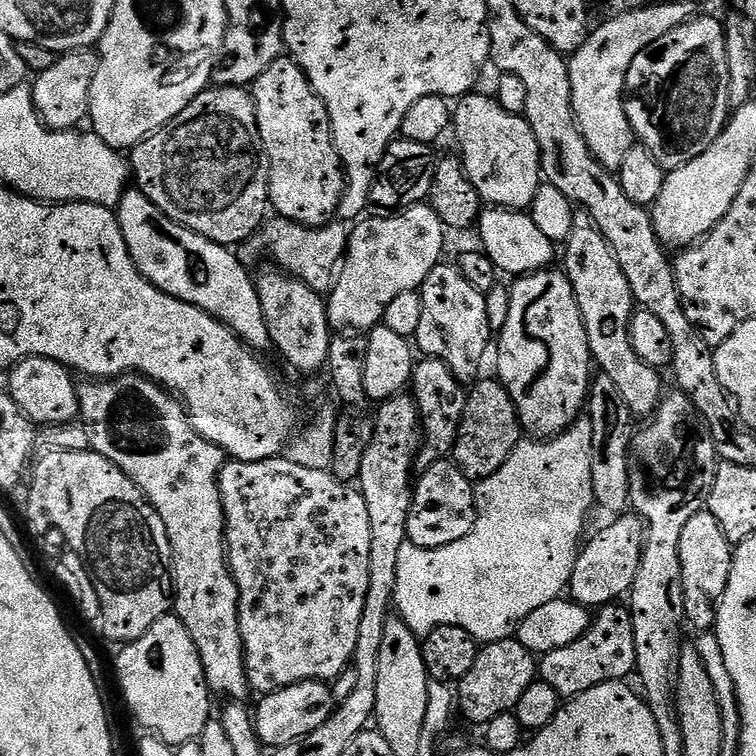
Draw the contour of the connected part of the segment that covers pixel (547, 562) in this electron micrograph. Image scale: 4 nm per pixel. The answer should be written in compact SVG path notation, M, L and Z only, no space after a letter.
M588 418L574 421L572 425L558 436L545 439L541 442L536 438L521 439L520 445L506 458L506 462L490 478L479 481L476 489L476 525L466 538L454 542L445 548L429 550L419 548L413 544L404 543L402 551L398 553L398 586L394 586L394 608L399 619L404 620L415 636L427 638L437 628L460 628L463 632L469 632L481 645L496 644L499 640L507 640L517 631L522 621L535 616L540 608L548 603L554 603L565 595L571 582L572 571L576 560L579 558L582 541L585 539L584 527L588 524L588 515L594 511L594 490L591 482L591 458L592 443L594 442L594 430Z

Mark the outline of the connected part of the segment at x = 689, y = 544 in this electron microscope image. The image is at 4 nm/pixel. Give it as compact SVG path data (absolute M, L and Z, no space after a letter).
M702 510L686 522L680 543L680 565L682 566L682 590L684 591L684 618L689 625L697 628L697 633L707 633L715 629L716 609L726 594L732 569L733 541L726 538L714 514Z

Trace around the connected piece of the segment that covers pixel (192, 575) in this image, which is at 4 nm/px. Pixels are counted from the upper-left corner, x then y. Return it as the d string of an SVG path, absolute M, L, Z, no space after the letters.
M125 374L111 378L88 378L83 383L76 389L80 399L79 419L88 429L91 447L117 464L138 485L143 496L154 506L158 518L162 518L162 526L166 526L172 547L174 614L184 624L202 658L209 693L216 695L217 692L228 702L247 701L250 689L240 633L240 595L228 569L224 500L220 496L220 472L226 463L226 453L195 428L187 408L173 393L147 376Z

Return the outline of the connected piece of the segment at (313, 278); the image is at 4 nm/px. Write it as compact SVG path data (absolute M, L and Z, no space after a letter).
M272 218L261 227L258 241L277 260L279 267L290 276L297 276L310 290L327 294L336 283L338 269L348 251L350 228L344 222L329 222L319 228L309 228L293 220Z

